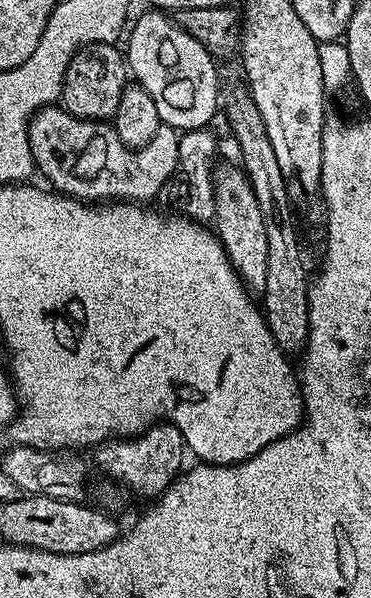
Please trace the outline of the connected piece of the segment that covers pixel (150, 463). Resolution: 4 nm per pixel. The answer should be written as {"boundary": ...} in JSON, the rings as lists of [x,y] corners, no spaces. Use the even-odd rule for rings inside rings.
{"boundary":[[[161,422],[152,425],[139,436],[105,442],[99,445],[95,452],[100,457],[101,466],[109,472],[105,472],[109,477],[128,476],[134,491],[145,492],[146,495],[152,496],[151,498],[158,498],[181,475],[185,467],[184,452],[186,456],[187,450],[184,436],[176,425]]]}

